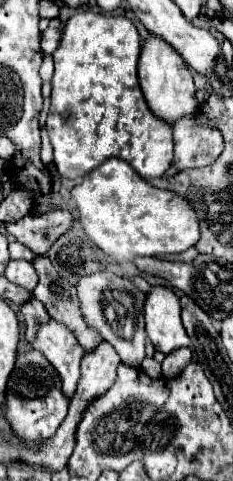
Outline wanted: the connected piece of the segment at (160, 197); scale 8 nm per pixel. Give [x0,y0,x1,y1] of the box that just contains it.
[72,157,200,261]

